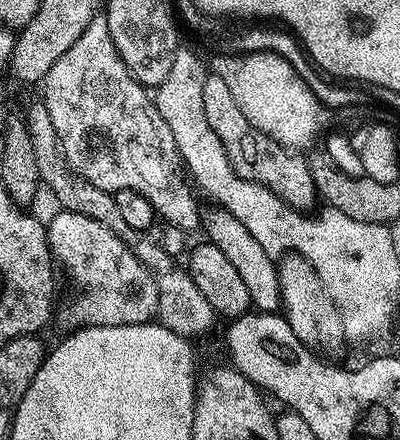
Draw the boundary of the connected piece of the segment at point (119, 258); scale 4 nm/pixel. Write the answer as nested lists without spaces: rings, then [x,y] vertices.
[[[56,211],[46,224],[50,253],[57,267],[74,279],[82,293],[63,310],[67,329],[95,326],[149,324],[158,315],[158,291],[154,274],[136,258],[136,254],[114,232],[110,224],[101,224],[99,217]]]

